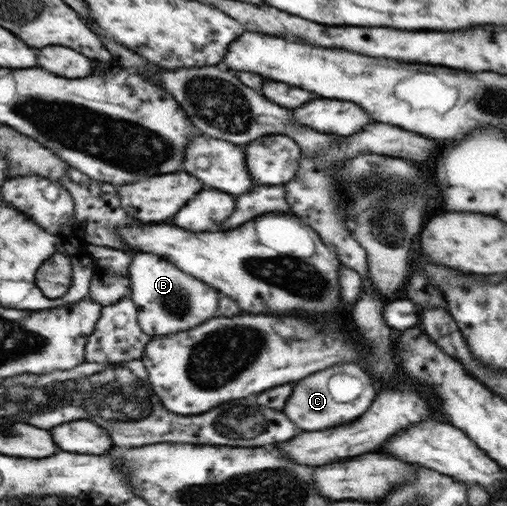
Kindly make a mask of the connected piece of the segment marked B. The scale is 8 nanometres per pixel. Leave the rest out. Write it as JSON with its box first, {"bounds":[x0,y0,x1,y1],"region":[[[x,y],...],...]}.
{"bounds":[129,254,220,336],"region":[[[133,254],[129,277],[133,290],[130,297],[139,308],[138,322],[146,334],[164,336],[184,332],[216,316],[217,303],[220,302],[217,289],[154,254]]]}

